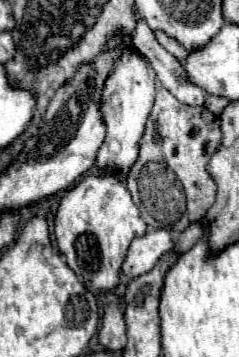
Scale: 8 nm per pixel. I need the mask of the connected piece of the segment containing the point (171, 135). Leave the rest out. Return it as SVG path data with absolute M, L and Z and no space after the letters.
M158 89L154 109L140 141L140 155L126 175L126 187L132 195L132 201L152 229L184 231L192 221L200 221L208 213L216 201L216 181L208 173L208 161L218 151L218 145L222 145L220 117L212 115L206 107L182 105L170 91Z

